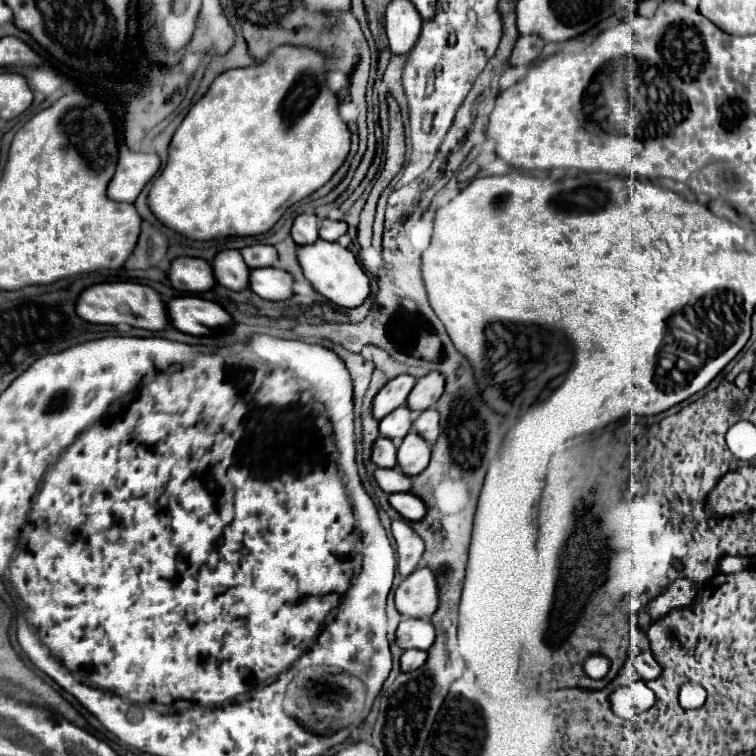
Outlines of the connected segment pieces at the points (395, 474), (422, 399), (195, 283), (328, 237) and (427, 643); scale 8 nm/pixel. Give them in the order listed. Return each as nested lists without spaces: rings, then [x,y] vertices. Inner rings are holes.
[[[379,467],[379,469],[375,469],[375,479],[385,493],[411,491],[411,481],[399,467],[393,467],[393,469],[381,469]]]
[[[431,371],[425,377],[417,379],[413,391],[407,397],[407,407],[413,413],[421,413],[429,407],[433,407],[437,403],[437,399],[443,395],[445,391],[445,379],[439,371]]]
[[[179,257],[169,267],[169,281],[177,291],[205,293],[215,287],[213,269],[205,259]]]
[[[323,219],[323,225],[319,229],[319,237],[325,241],[337,241],[343,233],[347,233],[347,223],[345,221],[331,221]]]
[[[405,619],[397,627],[397,645],[401,649],[421,649],[427,651],[433,645],[435,629],[423,619]]]

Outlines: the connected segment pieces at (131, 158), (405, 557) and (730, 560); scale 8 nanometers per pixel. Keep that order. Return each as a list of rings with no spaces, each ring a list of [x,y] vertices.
[[[127,147],[119,149],[119,163],[109,181],[109,199],[133,203],[145,183],[157,173],[161,161],[155,153],[135,153]]]
[[[403,519],[393,521],[391,529],[393,529],[393,537],[397,541],[397,555],[399,555],[397,569],[403,577],[407,577],[417,569],[417,563],[423,555],[425,545],[423,545],[423,539]]]
[[[725,555],[725,559],[721,559],[719,571],[721,573],[735,573],[745,569],[747,565],[751,565],[751,557],[733,557],[733,555]]]

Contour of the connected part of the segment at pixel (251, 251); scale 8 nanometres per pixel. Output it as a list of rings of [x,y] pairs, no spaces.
[[[251,245],[251,247],[245,247],[241,253],[243,253],[245,263],[251,269],[253,267],[273,267],[279,259],[277,249],[273,245]]]

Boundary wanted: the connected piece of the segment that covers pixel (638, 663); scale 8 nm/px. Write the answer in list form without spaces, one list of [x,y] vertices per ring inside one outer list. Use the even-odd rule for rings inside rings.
[[[643,649],[643,653],[637,659],[633,659],[633,663],[635,663],[635,667],[637,667],[637,671],[639,671],[639,675],[641,675],[643,681],[661,677],[661,665],[657,663],[655,655],[651,651],[649,653],[647,651],[649,649]]]

